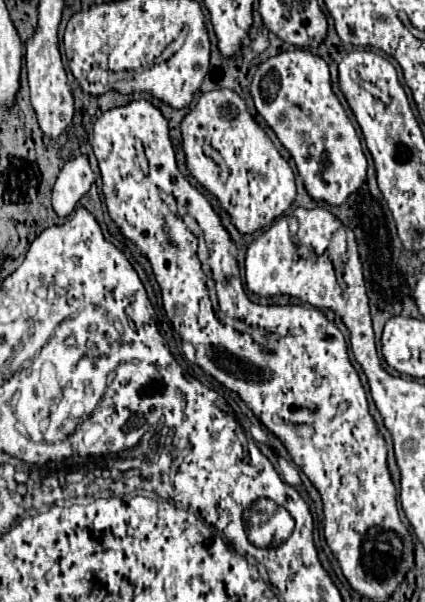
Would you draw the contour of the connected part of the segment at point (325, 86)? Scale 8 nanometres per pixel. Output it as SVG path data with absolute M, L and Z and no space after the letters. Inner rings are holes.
M306 48L284 50L258 66L250 92L256 110L294 158L314 200L338 206L358 190L366 178L368 162L356 128L332 90L329 67L322 56Z

